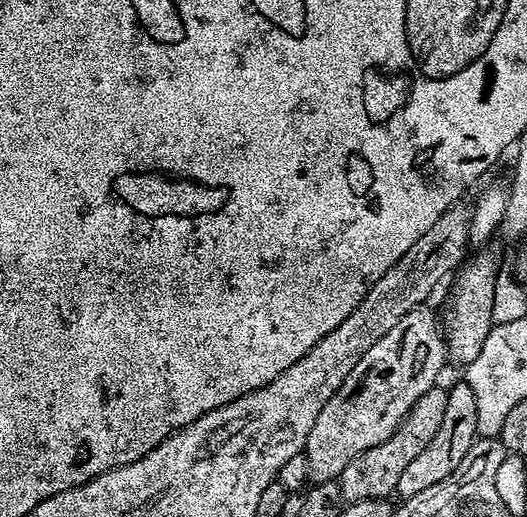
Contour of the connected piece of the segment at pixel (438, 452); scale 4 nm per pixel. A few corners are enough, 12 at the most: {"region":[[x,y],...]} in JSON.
{"region":[[450,385],[439,432],[399,472],[402,499],[447,480],[478,441],[475,392]]}

